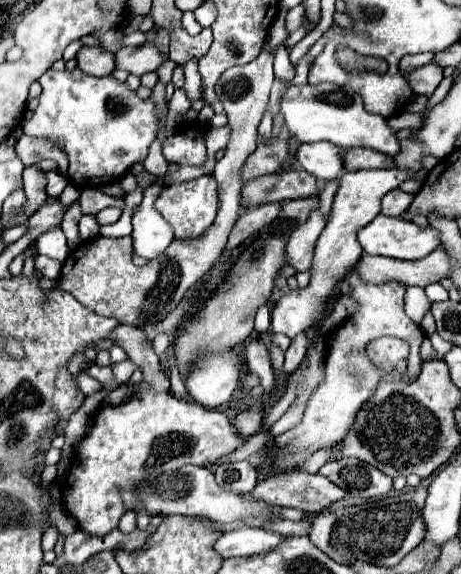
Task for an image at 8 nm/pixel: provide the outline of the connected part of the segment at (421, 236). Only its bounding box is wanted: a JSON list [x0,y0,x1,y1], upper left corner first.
[358,215,438,259]

